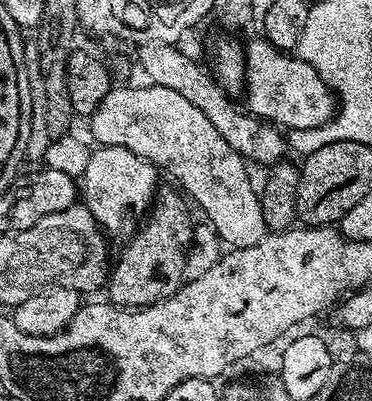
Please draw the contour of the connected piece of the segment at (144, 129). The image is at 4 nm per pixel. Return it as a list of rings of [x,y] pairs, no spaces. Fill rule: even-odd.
[[[145,85],[146,87],[118,87],[111,86],[108,97],[100,101],[100,105],[88,117],[90,123],[89,138],[95,139],[95,144],[104,147],[123,147],[132,153],[136,153],[142,159],[153,163],[155,167],[166,171],[175,179],[173,182],[187,196],[198,202],[198,207],[203,211],[205,222],[209,223],[227,248],[247,247],[256,245],[256,241],[264,238],[268,232],[264,213],[262,212],[262,201],[259,192],[250,184],[250,175],[246,172],[247,160],[242,158],[224,137],[220,137],[216,125],[191,105],[180,93],[172,89]]]

